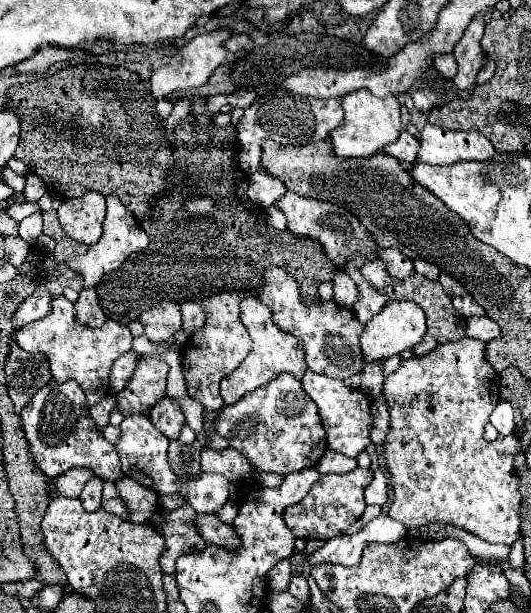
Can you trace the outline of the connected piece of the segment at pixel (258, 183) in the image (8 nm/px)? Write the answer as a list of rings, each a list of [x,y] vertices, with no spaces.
[[[258,170],[248,180],[250,180],[248,190],[246,190],[248,198],[264,208],[272,206],[286,192],[286,186],[278,178],[274,178],[272,174],[268,174],[264,170]]]

